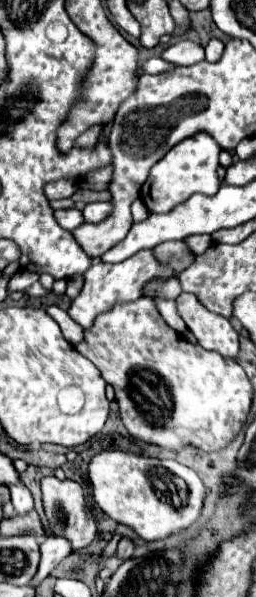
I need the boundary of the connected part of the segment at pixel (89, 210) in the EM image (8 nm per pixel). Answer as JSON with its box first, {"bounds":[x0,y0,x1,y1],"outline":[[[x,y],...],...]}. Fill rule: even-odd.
{"bounds":[83,202,113,222],"outline":[[[93,202],[93,204],[87,204],[83,208],[83,216],[85,216],[85,222],[101,222],[105,220],[113,210],[113,204],[111,202]]]}

